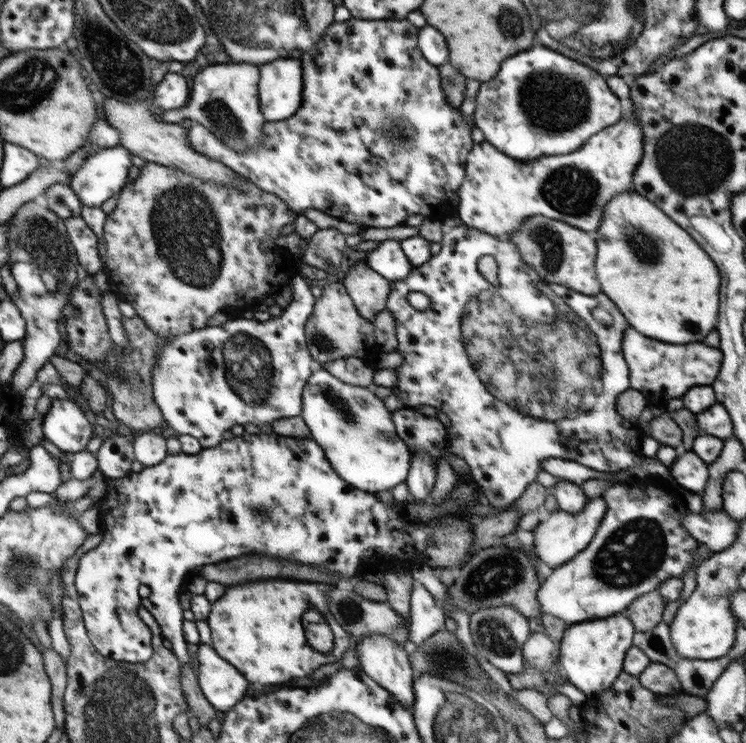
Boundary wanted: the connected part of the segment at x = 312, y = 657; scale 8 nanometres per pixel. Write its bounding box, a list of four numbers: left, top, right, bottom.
[205,580,350,684]

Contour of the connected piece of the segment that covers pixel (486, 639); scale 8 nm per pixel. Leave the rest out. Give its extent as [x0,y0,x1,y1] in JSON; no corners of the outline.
[469,606,530,676]

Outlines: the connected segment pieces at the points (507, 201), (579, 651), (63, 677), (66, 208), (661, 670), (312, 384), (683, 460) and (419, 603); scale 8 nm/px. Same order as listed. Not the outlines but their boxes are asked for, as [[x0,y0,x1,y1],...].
[[458,100,644,239],[559,614,635,696],[44,648,67,727],[41,184,82,219],[637,662,682,696],[300,368,412,495],[670,451,709,494],[408,581,447,648]]

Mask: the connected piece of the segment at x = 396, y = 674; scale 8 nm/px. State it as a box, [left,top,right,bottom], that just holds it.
[356,635,414,710]

